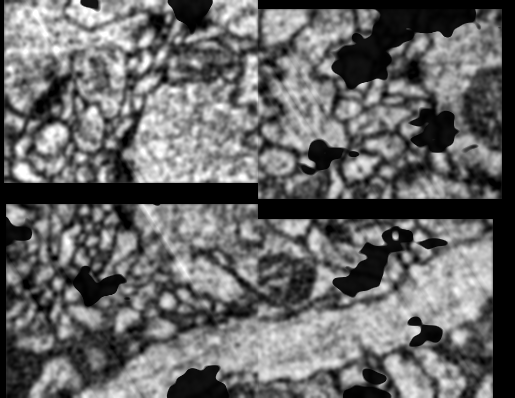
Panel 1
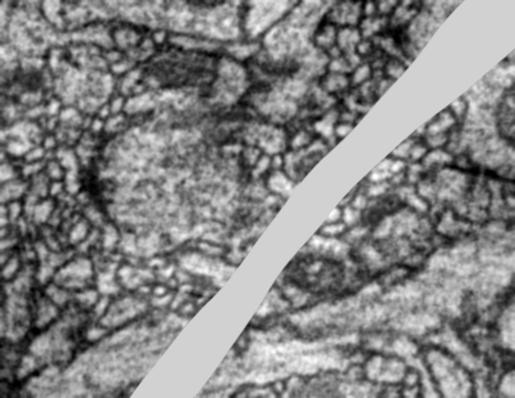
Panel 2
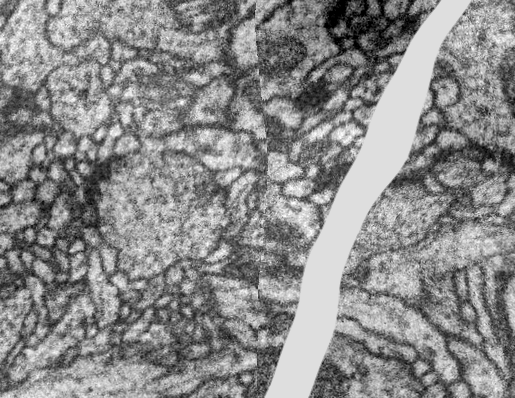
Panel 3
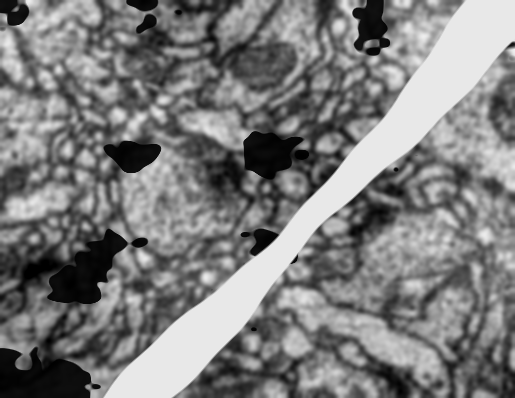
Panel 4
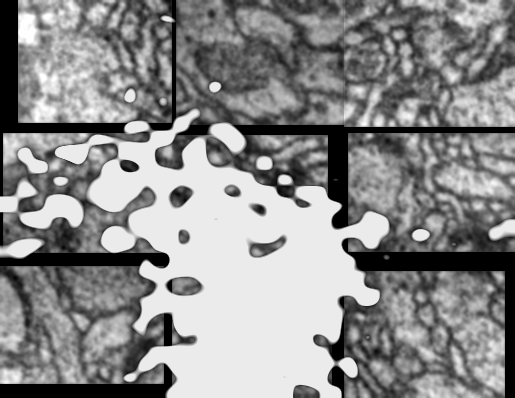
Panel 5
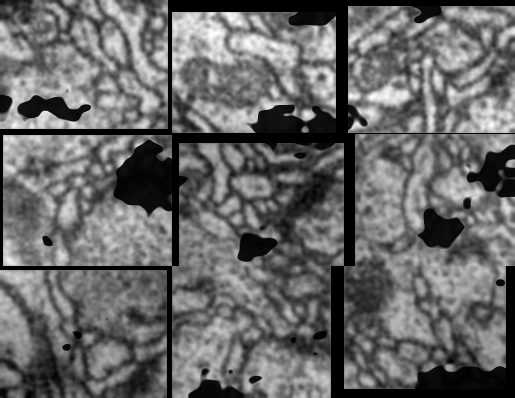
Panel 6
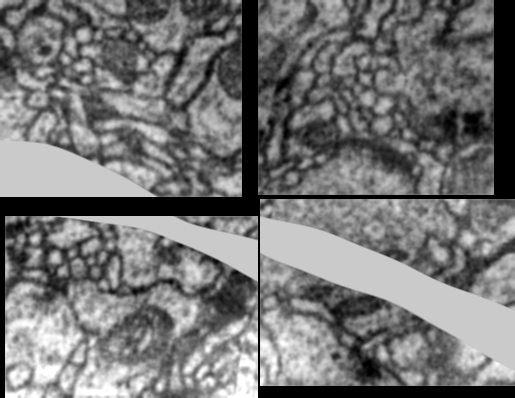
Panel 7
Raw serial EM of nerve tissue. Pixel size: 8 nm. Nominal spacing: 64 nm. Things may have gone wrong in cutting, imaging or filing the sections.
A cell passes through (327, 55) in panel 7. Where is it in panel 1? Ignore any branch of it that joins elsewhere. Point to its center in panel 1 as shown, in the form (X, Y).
(346, 110)

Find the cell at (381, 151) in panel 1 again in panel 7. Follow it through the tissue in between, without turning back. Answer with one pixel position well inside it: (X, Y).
(384, 126)

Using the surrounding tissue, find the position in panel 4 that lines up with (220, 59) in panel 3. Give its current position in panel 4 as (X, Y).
(218, 37)

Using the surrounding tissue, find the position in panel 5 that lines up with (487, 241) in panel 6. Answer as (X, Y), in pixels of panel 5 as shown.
(480, 226)

